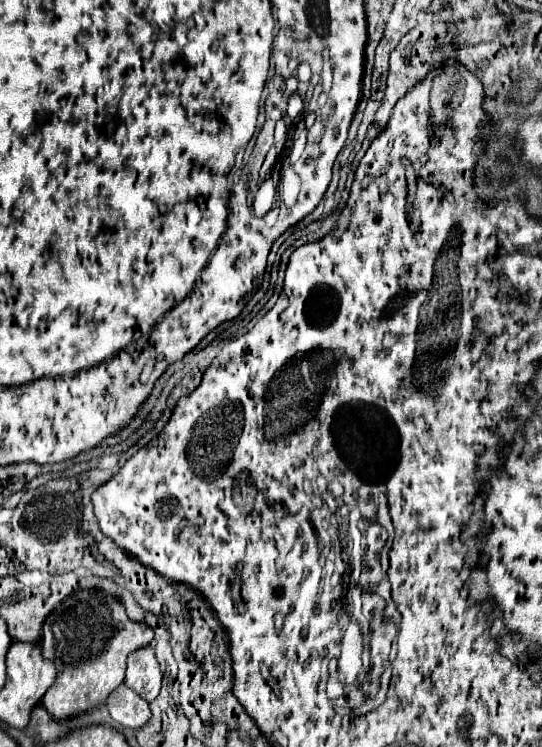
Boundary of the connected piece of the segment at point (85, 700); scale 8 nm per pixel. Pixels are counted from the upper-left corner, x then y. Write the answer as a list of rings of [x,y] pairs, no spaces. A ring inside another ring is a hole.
[[[73,572],[59,574],[59,592],[63,592],[63,600],[59,600],[59,604],[55,604],[53,612],[47,616],[47,620],[43,624],[41,650],[43,650],[43,656],[47,660],[51,660],[59,670],[55,684],[43,696],[43,706],[47,708],[47,712],[53,718],[63,720],[63,718],[77,716],[81,712],[93,710],[95,706],[103,704],[107,700],[107,696],[123,682],[127,656],[143,646],[149,646],[153,640],[153,630],[147,624],[133,622],[125,614],[123,604],[115,596],[111,596],[103,590],[93,590],[93,588],[85,590],[83,578],[77,578]]]

